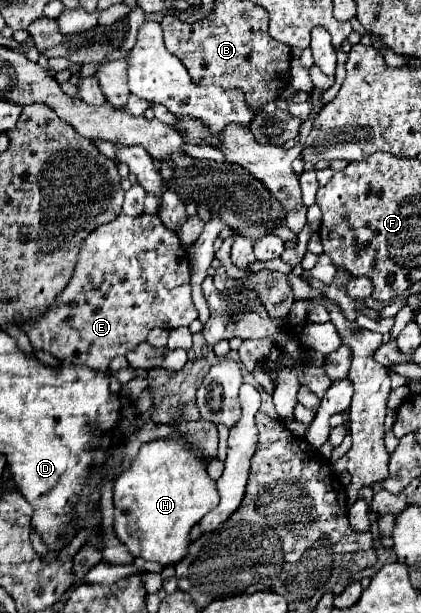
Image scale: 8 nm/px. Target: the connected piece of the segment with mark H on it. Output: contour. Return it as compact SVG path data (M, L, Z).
M157 439L149 441L141 447L137 459L131 463L127 471L123 471L113 485L113 501L115 501L115 535L119 541L135 555L145 561L155 561L161 567L177 565L181 557L189 551L191 539L189 533L193 525L205 517L213 507L219 505L219 493L215 481L207 475L205 467L197 457L185 447L181 447L181 439Z

